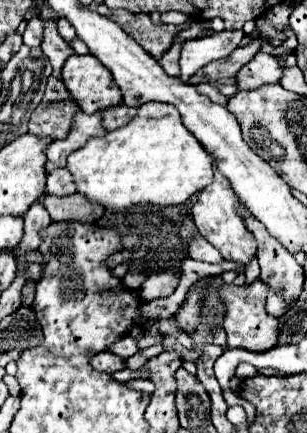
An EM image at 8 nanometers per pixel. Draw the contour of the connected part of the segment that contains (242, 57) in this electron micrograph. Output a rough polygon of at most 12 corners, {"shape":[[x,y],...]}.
{"shape":[[255,38],[227,58],[209,62],[189,80],[203,74],[209,82],[235,76],[269,40]]}

